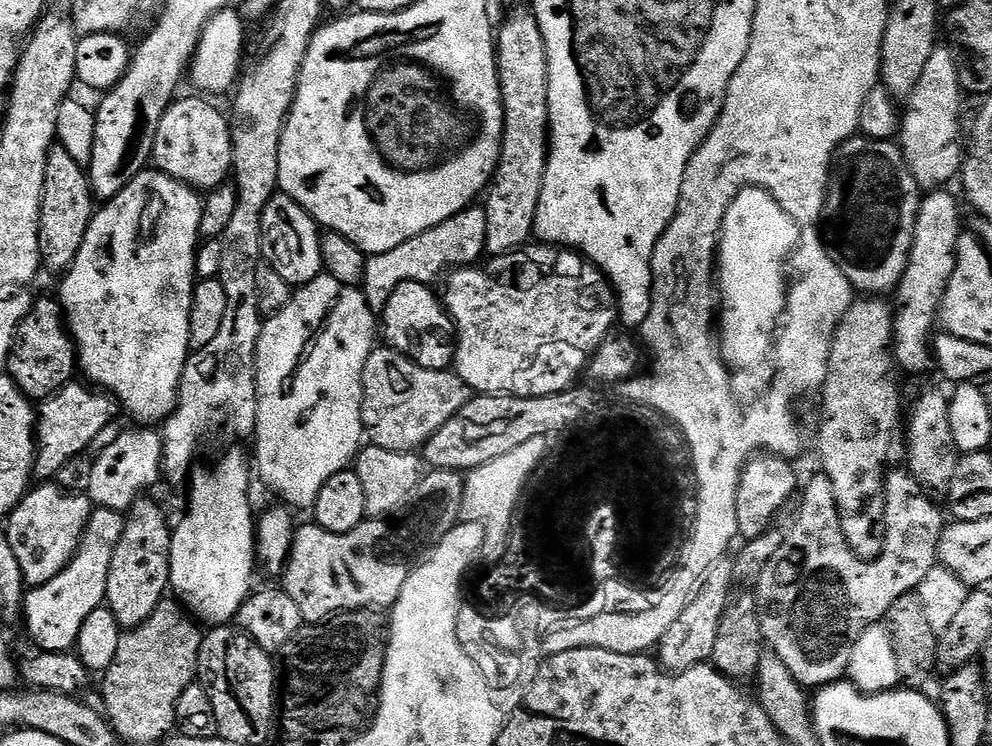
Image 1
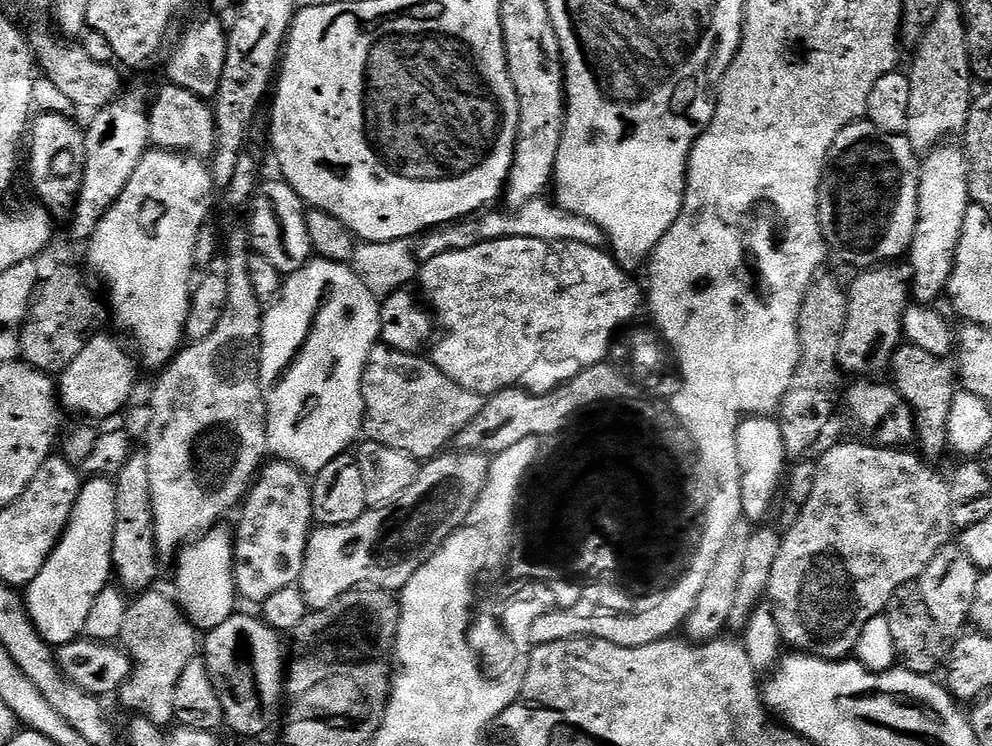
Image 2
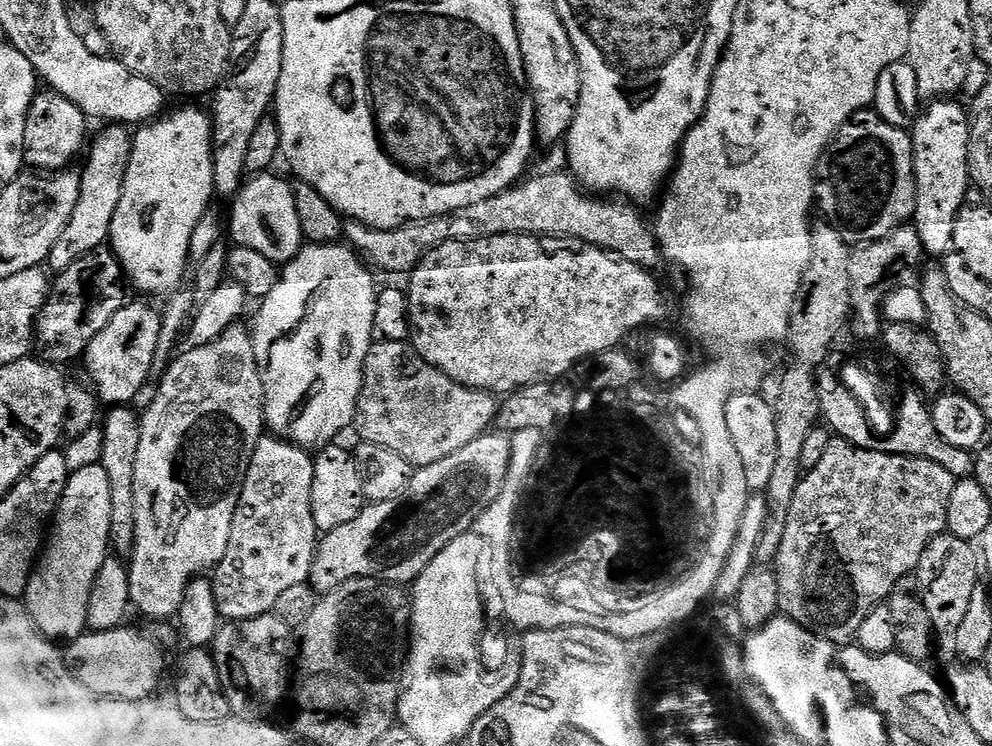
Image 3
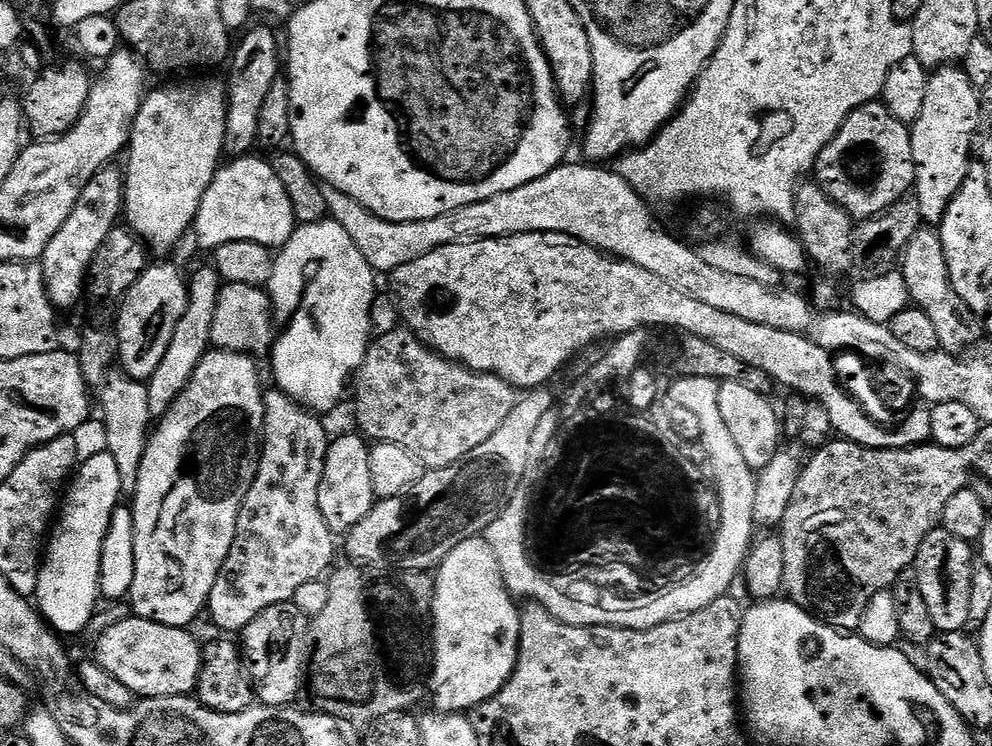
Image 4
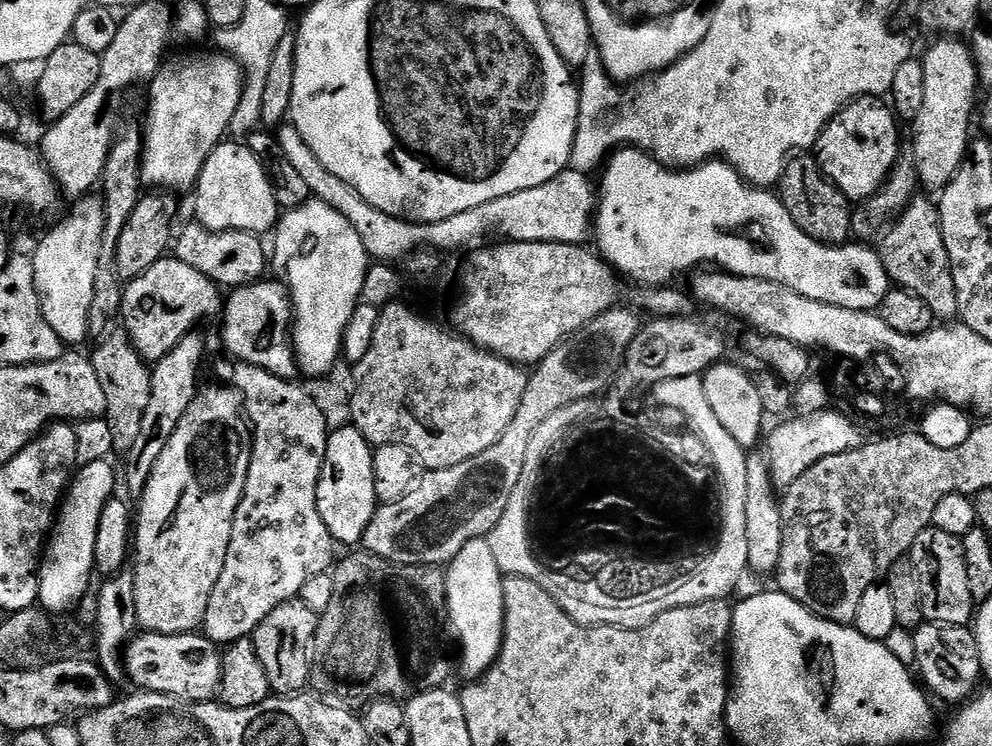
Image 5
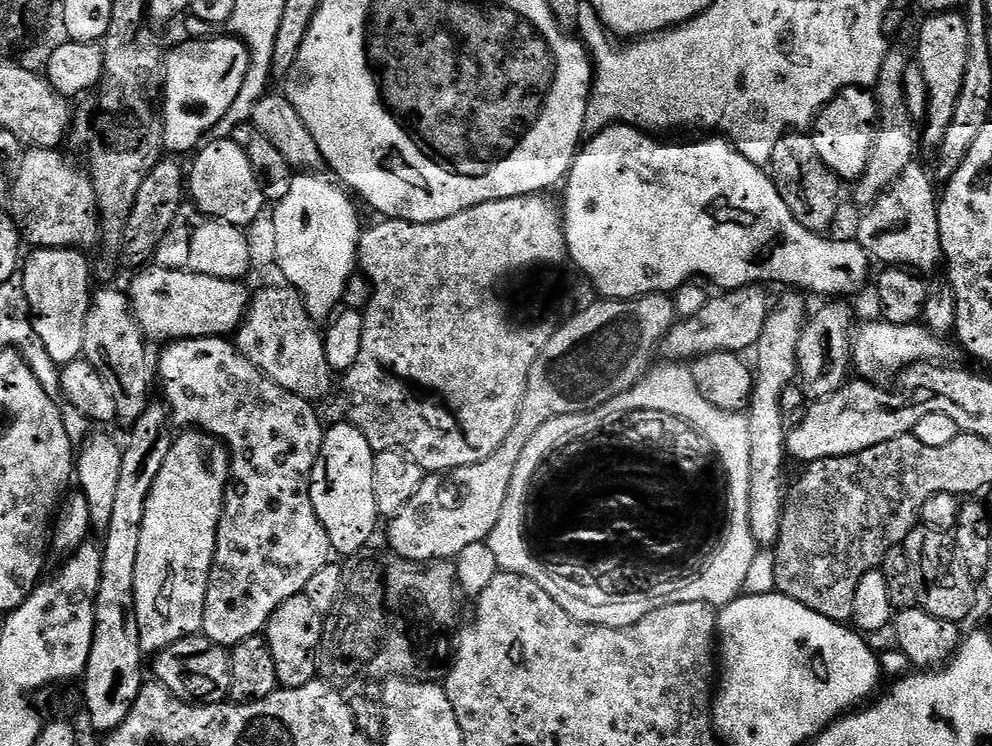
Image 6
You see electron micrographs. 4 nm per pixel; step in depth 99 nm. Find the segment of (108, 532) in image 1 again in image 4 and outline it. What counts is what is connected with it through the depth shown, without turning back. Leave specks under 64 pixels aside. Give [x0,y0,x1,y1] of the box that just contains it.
[34,451,122,637]

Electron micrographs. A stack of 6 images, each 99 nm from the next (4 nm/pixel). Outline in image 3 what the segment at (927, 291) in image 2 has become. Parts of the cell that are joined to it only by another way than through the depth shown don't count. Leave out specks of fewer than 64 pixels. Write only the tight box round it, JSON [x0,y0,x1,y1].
[910,98,972,258]

